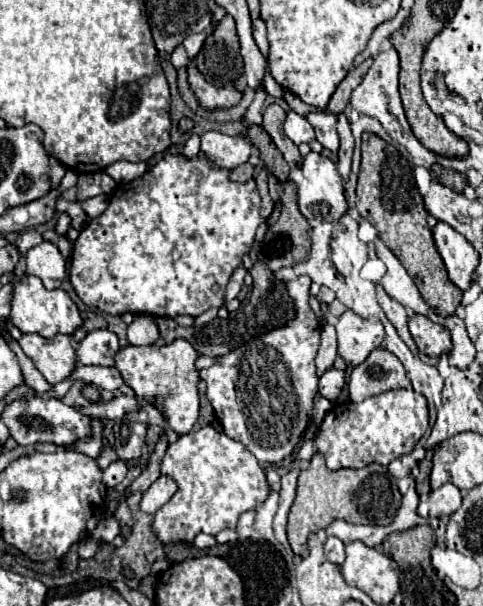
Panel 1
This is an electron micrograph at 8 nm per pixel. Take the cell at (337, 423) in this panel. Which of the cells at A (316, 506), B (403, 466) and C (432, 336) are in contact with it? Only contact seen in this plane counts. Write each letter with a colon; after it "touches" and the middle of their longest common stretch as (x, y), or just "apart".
A: touches (348, 467)
B: touches (397, 457)
C: apart

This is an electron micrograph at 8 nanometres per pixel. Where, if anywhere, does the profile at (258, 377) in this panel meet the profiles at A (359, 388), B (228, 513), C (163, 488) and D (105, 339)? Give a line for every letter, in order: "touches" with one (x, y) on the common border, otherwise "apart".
A: apart
B: touches (245, 447)
C: apart
D: apart

